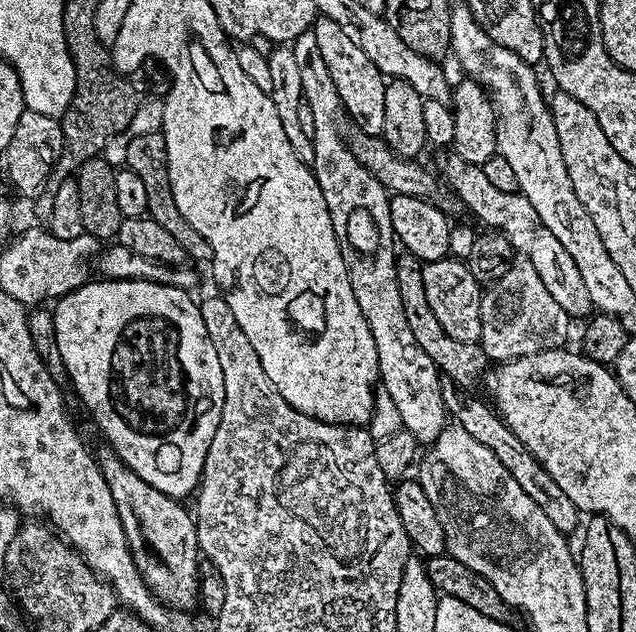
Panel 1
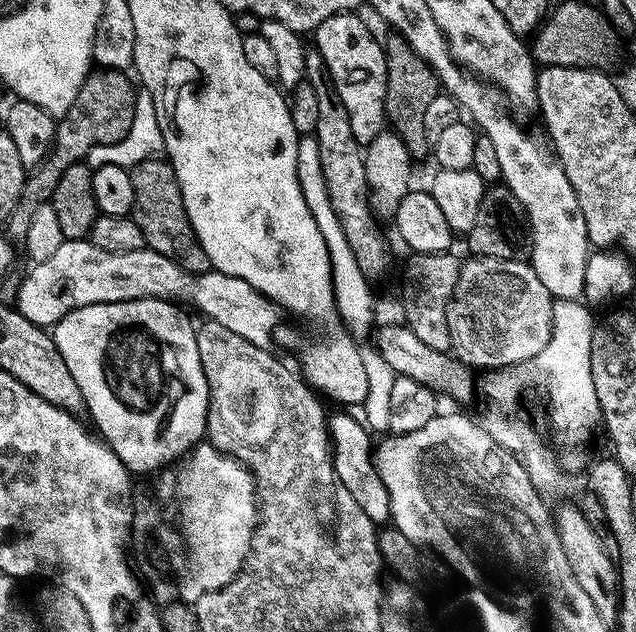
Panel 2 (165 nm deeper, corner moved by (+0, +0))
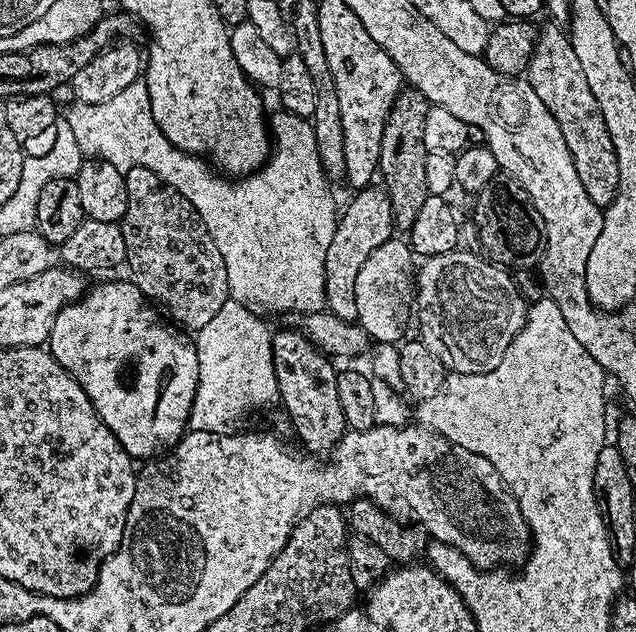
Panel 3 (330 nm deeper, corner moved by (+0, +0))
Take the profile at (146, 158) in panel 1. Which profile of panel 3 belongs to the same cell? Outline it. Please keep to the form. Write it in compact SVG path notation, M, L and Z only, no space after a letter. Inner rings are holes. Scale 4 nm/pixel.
M130 168L124 172L126 182L126 214L120 219L122 238L126 238L126 268L129 268L130 279L142 290L142 294L153 305L159 306L165 313L169 312L181 329L198 330L210 322L229 303L228 279L226 278L226 262L222 262L222 254L218 254L218 246L214 246L214 238L210 238L210 230L206 230L206 222L154 170Z

